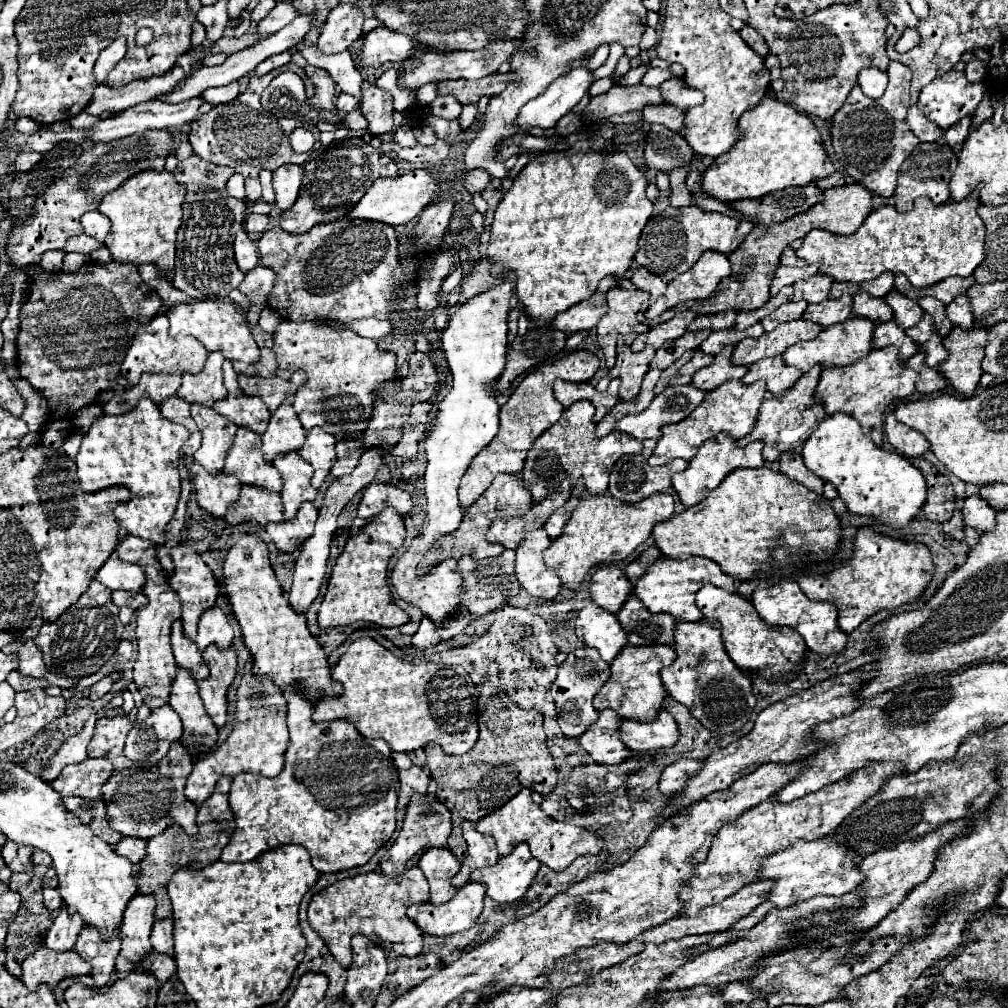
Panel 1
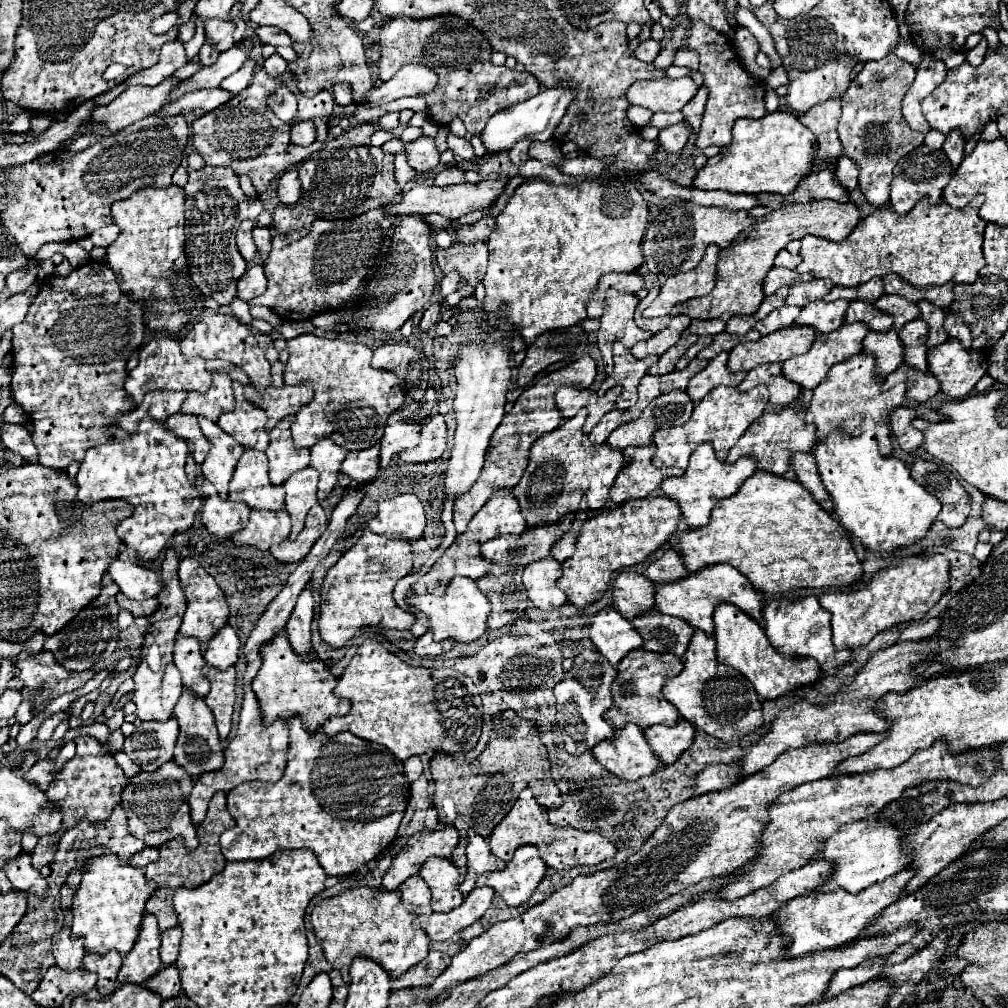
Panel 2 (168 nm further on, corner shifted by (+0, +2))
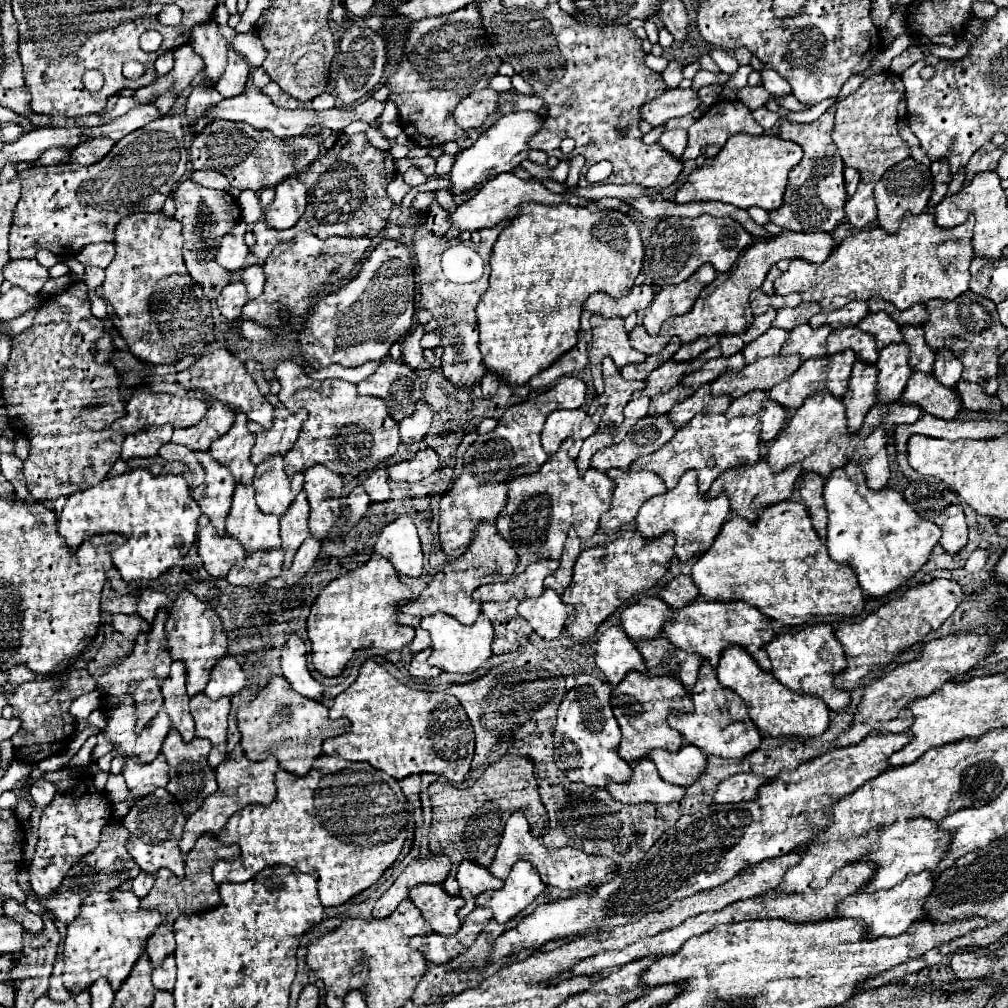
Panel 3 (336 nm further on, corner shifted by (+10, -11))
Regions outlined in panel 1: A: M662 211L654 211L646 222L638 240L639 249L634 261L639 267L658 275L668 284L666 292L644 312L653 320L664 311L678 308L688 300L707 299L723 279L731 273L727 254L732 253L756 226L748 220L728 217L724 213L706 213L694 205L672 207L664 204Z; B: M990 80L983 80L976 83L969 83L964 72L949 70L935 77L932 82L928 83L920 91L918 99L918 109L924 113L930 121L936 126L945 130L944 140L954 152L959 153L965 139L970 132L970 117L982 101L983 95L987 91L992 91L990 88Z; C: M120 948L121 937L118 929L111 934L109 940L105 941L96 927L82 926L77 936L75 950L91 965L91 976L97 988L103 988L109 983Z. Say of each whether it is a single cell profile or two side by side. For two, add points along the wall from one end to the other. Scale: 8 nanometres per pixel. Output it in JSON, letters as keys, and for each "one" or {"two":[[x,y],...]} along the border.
{"A":{"two":[[726,254],[717,250],[706,250],[690,268],[666,283]]},"B":{"two":[[970,116],[963,116],[944,129]]},"C":"one"}

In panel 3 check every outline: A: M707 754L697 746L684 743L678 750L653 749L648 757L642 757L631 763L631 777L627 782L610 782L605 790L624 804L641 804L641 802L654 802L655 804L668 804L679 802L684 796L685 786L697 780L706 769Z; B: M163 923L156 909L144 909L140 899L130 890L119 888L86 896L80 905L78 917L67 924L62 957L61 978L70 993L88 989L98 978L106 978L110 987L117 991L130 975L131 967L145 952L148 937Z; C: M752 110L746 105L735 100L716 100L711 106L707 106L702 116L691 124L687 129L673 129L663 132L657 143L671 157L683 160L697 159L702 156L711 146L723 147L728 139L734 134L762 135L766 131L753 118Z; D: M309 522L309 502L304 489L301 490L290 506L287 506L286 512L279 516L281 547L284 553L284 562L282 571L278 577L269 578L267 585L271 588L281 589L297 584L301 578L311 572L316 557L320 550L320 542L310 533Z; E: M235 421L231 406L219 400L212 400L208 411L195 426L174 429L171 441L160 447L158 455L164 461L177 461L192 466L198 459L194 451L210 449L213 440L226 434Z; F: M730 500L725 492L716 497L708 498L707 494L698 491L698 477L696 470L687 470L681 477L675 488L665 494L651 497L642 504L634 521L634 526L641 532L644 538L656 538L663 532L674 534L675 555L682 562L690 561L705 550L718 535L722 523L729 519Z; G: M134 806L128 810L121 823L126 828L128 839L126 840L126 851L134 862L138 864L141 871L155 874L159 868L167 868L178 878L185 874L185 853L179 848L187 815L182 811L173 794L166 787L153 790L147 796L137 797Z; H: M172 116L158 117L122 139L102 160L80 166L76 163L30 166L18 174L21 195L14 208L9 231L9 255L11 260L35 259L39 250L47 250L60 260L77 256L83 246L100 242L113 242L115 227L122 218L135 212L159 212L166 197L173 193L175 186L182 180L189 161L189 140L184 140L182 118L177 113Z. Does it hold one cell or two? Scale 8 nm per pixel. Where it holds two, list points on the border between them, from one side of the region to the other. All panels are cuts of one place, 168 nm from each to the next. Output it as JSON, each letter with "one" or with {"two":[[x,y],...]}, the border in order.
{"A":{"two":[[649,756],[663,779],[684,787]]},"B":"one","C":{"two":[[687,129],[687,141],[681,153],[681,159]]},"D":{"two":[[310,534],[295,551],[290,565],[282,570]]},"E":{"two":[[170,441],[182,443],[193,451]]},"F":"one","G":"one","H":"one"}

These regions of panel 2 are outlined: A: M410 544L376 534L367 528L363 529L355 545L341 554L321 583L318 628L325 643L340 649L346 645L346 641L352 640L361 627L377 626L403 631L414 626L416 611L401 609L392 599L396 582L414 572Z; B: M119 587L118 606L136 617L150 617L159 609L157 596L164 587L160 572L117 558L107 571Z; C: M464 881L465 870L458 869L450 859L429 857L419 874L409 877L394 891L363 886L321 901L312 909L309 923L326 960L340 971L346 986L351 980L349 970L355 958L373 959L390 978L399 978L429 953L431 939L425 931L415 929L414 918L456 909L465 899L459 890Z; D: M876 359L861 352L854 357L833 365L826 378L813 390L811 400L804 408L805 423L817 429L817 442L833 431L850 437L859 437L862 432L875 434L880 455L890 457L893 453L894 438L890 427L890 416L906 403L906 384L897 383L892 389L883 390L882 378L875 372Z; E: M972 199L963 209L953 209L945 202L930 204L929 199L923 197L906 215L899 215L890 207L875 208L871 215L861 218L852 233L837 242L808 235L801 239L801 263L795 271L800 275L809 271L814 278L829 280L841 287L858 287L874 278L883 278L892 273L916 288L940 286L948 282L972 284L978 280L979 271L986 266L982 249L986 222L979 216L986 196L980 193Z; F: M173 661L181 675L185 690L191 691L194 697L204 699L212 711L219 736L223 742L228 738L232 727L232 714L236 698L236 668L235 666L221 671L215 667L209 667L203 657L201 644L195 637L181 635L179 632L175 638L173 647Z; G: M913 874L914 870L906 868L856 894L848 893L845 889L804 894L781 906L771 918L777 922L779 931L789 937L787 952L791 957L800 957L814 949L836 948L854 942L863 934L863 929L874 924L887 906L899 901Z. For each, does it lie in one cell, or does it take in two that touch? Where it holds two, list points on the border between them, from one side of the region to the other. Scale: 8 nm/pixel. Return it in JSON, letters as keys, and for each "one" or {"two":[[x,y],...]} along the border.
{"A":"one","B":{"two":[[119,592],[137,600],[150,597],[156,598]]},"C":{"two":[[419,874],[429,889],[430,907],[433,911]]},"D":"one","E":"one","F":{"two":[[206,664],[200,671],[209,683],[208,692],[204,698]]},"G":"one"}

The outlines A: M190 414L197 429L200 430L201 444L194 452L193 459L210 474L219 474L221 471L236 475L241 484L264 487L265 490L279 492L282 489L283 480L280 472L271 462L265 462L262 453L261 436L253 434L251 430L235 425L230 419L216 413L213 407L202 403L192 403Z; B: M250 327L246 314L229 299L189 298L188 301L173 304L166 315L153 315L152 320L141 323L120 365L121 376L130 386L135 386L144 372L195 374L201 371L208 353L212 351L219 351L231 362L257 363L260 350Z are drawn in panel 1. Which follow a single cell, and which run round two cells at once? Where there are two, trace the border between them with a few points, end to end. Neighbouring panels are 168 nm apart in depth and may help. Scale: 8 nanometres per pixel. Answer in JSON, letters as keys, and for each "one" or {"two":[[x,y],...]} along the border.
{"A":{"two":[[238,426],[225,454],[223,470]]},"B":{"two":[[166,315],[168,330],[173,335],[178,333],[189,334],[208,352]]}}

